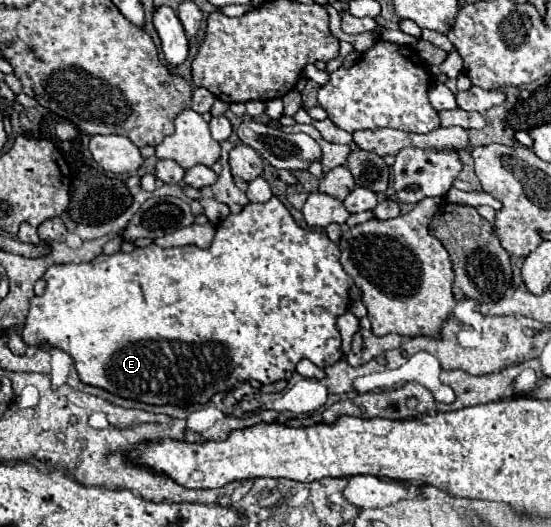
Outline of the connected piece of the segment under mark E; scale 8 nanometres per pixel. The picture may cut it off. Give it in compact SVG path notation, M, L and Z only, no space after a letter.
M272 196L264 204L246 204L240 214L226 216L216 226L216 236L210 244L210 248L198 248L198 246L180 246L180 248L160 248L156 244L150 244L146 248L134 248L128 254L116 252L112 256L100 254L92 262L82 264L54 264L48 266L44 272L46 280L46 292L38 298L32 298L30 310L26 316L26 322L22 326L22 340L28 346L52 346L58 350L64 350L72 356L76 372L84 384L98 386L106 392L112 392L120 398L154 404L154 406L166 406L174 404L180 408L196 406L196 404L208 404L210 398L218 392L232 390L238 382L246 380L258 380L262 384L272 384L278 380L290 380L294 374L296 364L302 358L308 358L320 368L332 366L342 358L340 352L340 332L336 328L336 318L346 312L348 308L348 288L354 284L352 278L342 270L340 266L340 250L338 246L322 232L308 230L296 224L288 208Z

